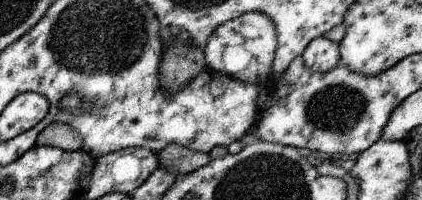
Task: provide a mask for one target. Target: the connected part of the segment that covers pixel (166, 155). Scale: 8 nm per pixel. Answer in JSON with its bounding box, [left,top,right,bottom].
[157,144,211,175]

